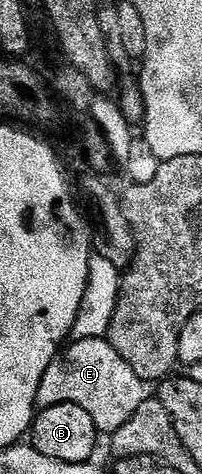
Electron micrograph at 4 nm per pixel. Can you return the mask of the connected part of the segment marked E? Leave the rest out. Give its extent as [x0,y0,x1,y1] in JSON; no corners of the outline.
[35,338,143,432]

